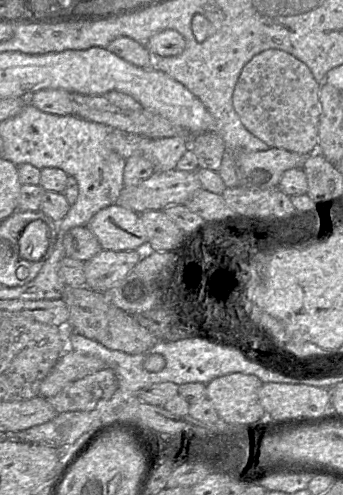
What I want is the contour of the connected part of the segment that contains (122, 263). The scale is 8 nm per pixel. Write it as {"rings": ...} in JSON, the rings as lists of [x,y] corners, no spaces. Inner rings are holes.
{"rings":[[[102,249],[97,255],[84,262],[86,286],[104,292],[123,280],[142,259],[144,251],[113,251]]]}

